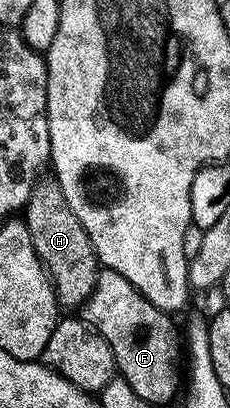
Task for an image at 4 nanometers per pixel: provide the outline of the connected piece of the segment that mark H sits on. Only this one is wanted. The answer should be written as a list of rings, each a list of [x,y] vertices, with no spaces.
[[[43,177],[36,183],[25,208],[25,222],[33,249],[51,280],[60,308],[82,308],[89,293],[93,293],[101,264],[89,241],[89,233],[85,233],[73,209],[69,209],[69,201],[65,201],[65,193],[61,193],[61,185],[54,177]]]

